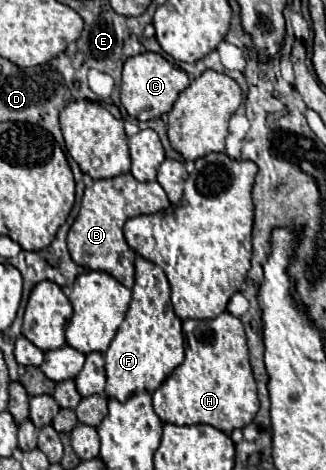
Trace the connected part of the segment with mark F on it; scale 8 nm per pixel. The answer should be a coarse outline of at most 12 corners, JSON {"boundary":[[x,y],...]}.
{"boundary":[[136,257],[106,397],[154,393],[184,361],[164,271]]}

